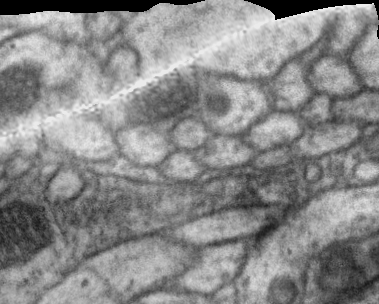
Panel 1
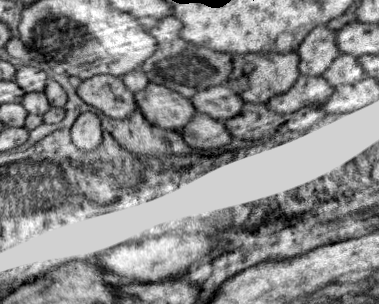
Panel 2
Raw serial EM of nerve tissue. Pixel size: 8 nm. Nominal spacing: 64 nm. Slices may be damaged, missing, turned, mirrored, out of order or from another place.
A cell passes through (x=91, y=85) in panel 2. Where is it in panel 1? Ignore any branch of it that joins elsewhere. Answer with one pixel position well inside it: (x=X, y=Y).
(x=90, y=140)

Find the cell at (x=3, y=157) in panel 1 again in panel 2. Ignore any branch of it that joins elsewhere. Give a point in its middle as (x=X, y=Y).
(x=35, y=104)

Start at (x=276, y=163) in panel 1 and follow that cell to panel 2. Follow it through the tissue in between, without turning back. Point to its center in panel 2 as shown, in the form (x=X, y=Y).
(x=303, y=119)

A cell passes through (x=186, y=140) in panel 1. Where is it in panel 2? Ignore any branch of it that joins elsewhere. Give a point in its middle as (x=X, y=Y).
(x=221, y=103)

